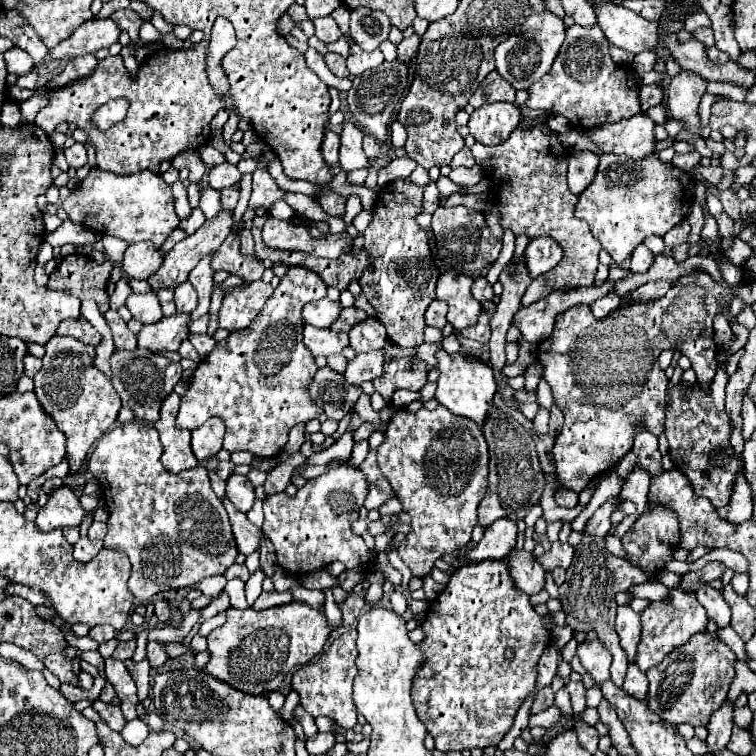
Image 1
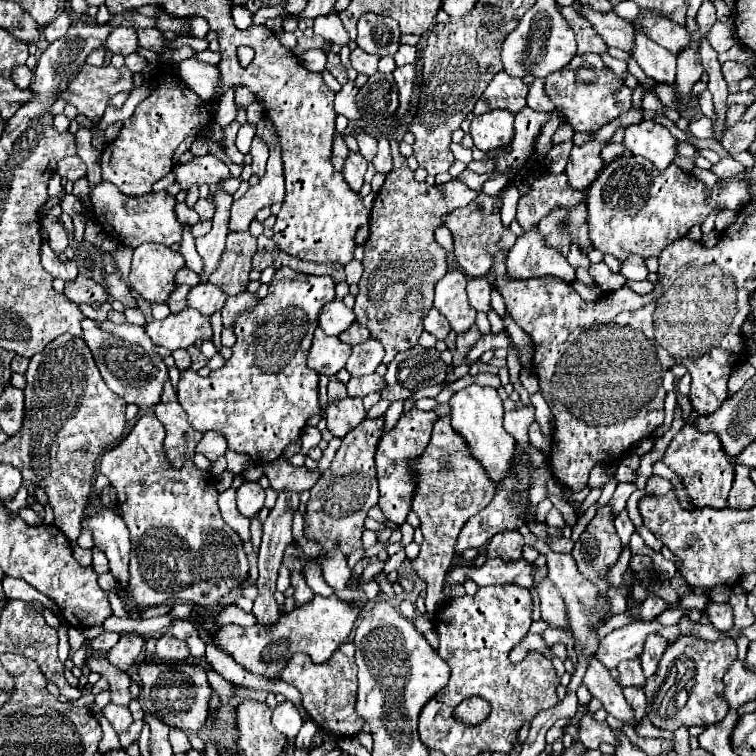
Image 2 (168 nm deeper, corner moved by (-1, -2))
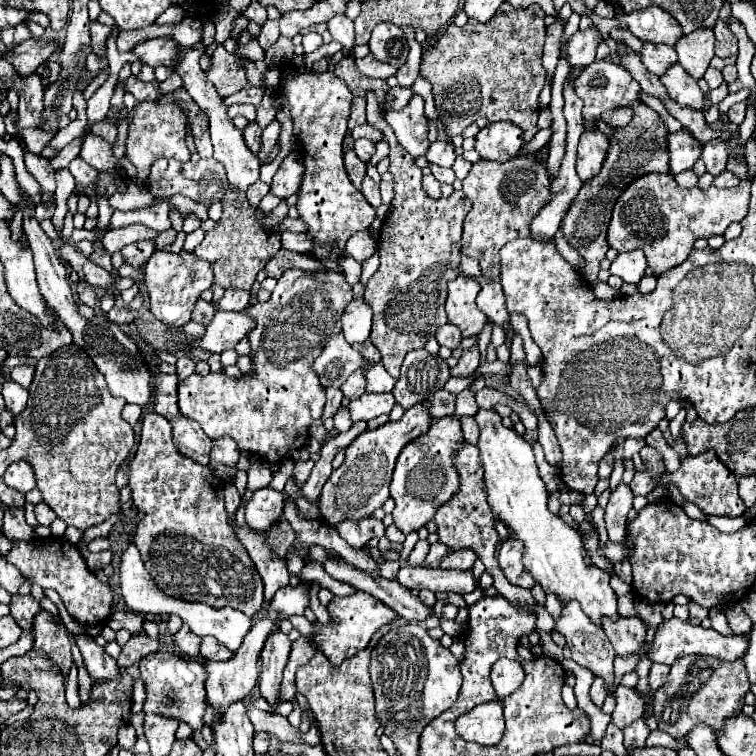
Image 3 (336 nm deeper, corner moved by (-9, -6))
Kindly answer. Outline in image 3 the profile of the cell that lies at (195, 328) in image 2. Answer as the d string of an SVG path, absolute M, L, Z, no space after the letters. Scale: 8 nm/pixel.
M218 311L212 323L206 327L206 335L202 339L190 341L190 345L208 349L210 353L222 353L226 349L234 349L236 343L246 339L254 327L256 321L250 315Z

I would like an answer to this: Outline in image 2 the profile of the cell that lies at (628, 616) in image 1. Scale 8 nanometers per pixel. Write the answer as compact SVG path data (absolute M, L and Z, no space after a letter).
M628 659L628 661L622 661L618 665L618 671L620 671L620 687L626 687L626 685L636 685L636 687L644 687L646 683L646 677L642 673L642 667L640 667L640 659Z

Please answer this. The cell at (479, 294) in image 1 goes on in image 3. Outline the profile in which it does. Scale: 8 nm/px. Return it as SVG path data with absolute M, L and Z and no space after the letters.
M486 281L478 293L478 309L484 311L496 325L508 325L508 309L506 309L506 295L502 291L500 281Z

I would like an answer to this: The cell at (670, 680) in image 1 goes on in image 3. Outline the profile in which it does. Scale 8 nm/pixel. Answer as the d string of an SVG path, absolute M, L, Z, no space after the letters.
M686 655L670 667L668 681L654 693L654 717L658 721L658 729L672 737L686 737L686 731L696 723L706 723L712 729L718 729L730 715L738 715L742 711L748 689L750 681L742 659L730 663L718 657Z

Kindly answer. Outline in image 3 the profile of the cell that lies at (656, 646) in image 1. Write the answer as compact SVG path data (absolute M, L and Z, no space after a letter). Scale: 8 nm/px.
M652 663L652 669L650 669L650 677L648 677L648 685L652 691L656 691L658 687L662 687L666 683L666 675L668 675L668 669L666 665L662 663Z

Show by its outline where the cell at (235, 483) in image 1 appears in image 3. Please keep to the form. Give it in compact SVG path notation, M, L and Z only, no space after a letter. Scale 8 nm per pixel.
M264 487L252 493L246 503L246 523L254 531L266 531L272 523L276 523L284 509L284 493Z

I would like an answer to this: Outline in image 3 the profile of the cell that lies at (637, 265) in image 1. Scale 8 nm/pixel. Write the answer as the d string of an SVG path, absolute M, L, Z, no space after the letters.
M628 251L620 253L610 267L612 275L618 275L624 283L638 283L646 271L646 257L642 251Z

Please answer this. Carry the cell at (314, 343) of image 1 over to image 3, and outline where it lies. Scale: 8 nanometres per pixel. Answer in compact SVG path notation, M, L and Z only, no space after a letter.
M338 333L328 341L322 355L314 361L314 369L320 377L322 387L340 389L348 375L358 371L362 363L362 355L344 339L342 333Z

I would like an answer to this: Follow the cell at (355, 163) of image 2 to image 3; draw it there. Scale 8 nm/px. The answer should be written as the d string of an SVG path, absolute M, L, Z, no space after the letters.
M366 177L364 179L364 183L362 183L362 193L364 193L364 197L366 197L366 201L372 205L372 207L380 207L380 189L378 189L378 185L370 179L370 177Z

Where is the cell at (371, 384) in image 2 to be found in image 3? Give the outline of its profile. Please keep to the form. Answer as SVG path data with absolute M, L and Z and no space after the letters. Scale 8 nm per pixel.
M382 393L382 395L362 395L362 399L350 401L350 419L356 421L370 421L380 415L388 415L394 407L394 395Z

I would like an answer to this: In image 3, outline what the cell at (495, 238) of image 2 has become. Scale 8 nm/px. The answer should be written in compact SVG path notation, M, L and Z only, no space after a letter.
M538 151L532 153L518 153L514 159L498 163L498 161L484 161L480 159L478 163L472 165L470 173L462 181L462 190L466 197L472 201L472 209L464 219L464 233L462 233L462 247L460 251L472 259L480 261L482 275L484 279L498 279L500 275L500 255L498 251L508 243L514 241L516 237L530 237L530 223L532 219L540 213L540 209L550 201L552 191L550 191L550 175L546 173L546 165L538 161Z

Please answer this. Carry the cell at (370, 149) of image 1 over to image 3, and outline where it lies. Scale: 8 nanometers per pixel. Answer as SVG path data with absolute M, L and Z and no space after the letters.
M358 139L358 141L354 141L354 153L356 153L364 163L374 155L374 151L376 151L376 145L374 145L372 141L368 141L368 139Z

